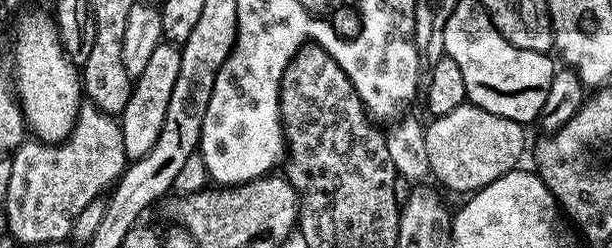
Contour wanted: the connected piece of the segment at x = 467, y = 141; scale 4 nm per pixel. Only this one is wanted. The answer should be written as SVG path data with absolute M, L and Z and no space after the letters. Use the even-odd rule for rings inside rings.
M464 104L445 112L445 116L431 118L425 126L425 152L429 152L429 168L433 178L451 190L474 192L493 184L510 170L516 169L527 146L524 123L514 122L505 116L485 112Z

